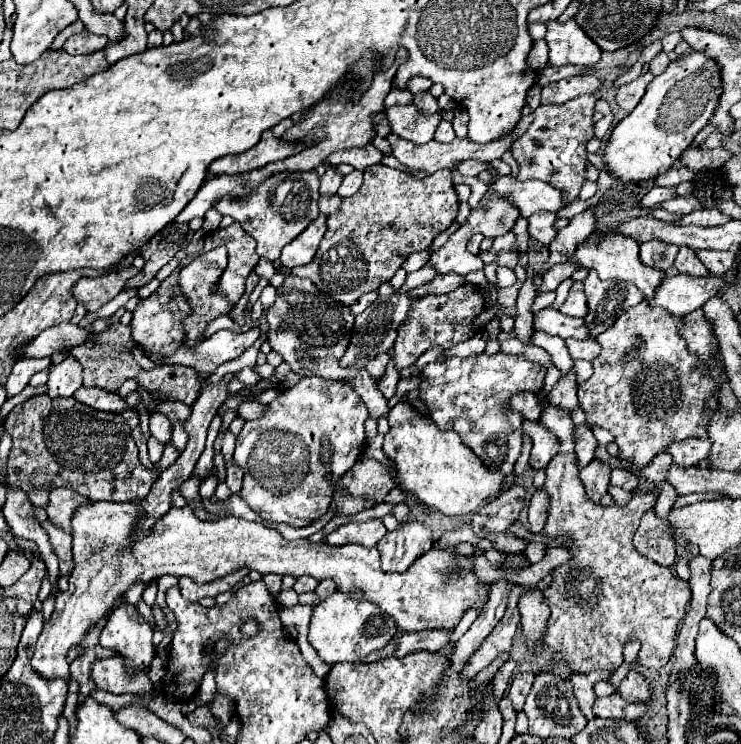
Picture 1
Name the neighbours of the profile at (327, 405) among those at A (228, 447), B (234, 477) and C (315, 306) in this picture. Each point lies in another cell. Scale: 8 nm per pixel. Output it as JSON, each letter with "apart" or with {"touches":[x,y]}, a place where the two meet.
{"A":{"touches":[235,446]},"B":{"touches":[242,473]},"C":{"touches":[345,384]}}

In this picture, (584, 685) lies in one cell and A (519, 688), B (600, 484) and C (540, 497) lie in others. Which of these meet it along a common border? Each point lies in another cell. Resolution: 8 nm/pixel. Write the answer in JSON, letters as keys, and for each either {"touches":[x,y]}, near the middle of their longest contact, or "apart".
{"A":"apart","B":"apart","C":"apart"}

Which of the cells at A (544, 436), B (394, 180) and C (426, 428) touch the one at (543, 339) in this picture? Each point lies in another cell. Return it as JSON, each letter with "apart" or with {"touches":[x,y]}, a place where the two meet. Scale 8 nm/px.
{"A":"apart","B":"apart","C":"apart"}

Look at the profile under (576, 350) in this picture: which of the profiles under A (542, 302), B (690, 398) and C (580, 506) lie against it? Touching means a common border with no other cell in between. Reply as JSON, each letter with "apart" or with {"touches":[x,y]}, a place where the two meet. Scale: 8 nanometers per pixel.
{"A":"apart","B":{"touches":[601,348]},"C":"apart"}

